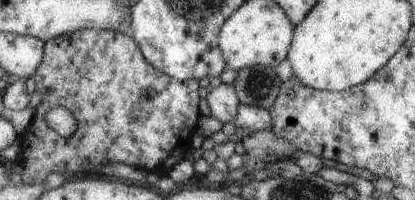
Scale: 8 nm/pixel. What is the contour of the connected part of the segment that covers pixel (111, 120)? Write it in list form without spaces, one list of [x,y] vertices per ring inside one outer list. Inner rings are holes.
[[[83,28],[73,33],[61,34],[61,37],[46,41],[44,45],[43,63],[40,64],[38,71],[33,75],[33,81],[36,83],[35,90],[42,93],[42,102],[36,107],[35,120],[29,126],[27,132],[21,136],[22,150],[20,157],[23,158],[21,163],[23,169],[21,183],[23,184],[41,184],[50,173],[61,173],[61,175],[66,177],[78,175],[83,171],[92,171],[93,168],[100,166],[103,162],[107,162],[110,167],[113,162],[127,164],[131,167],[148,171],[153,176],[158,175],[162,177],[163,175],[168,175],[173,167],[185,157],[185,153],[190,150],[189,137],[195,131],[195,127],[198,127],[200,121],[201,99],[199,99],[199,93],[197,93],[199,91],[199,80],[191,78],[179,81],[176,78],[169,77],[169,74],[163,73],[156,66],[149,63],[134,38],[127,36],[127,34],[119,33],[119,31]],[[58,106],[71,110],[77,119],[78,129],[68,138],[57,134],[45,121],[45,113]]]

